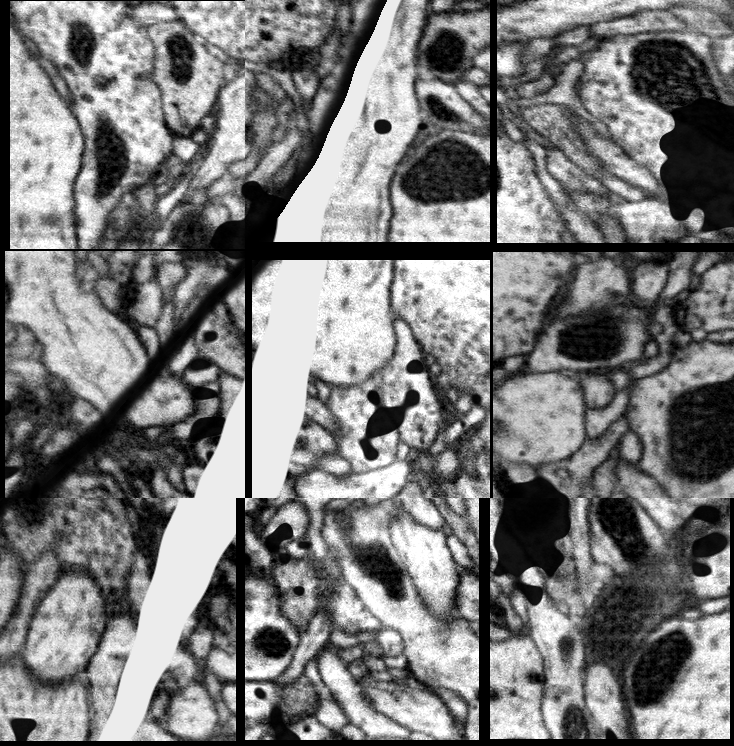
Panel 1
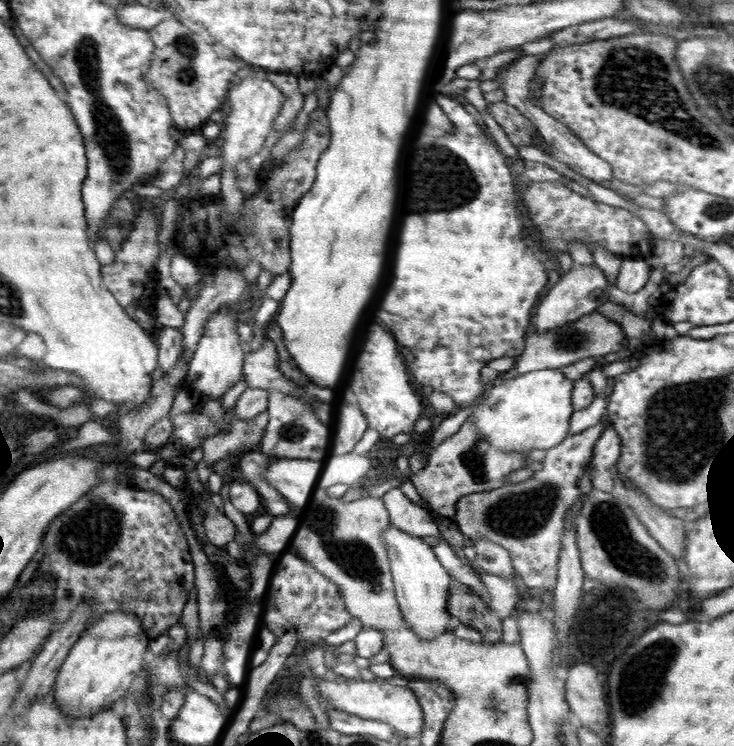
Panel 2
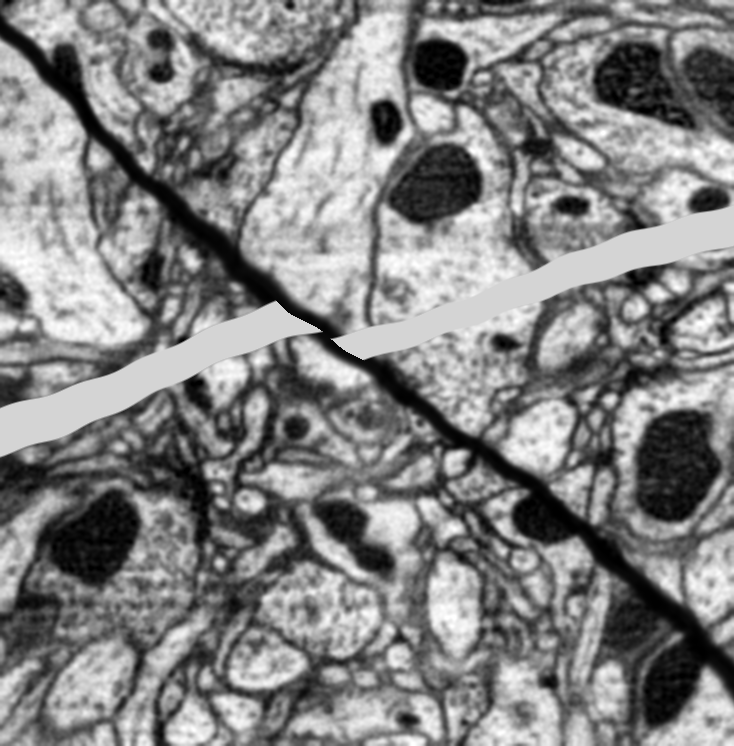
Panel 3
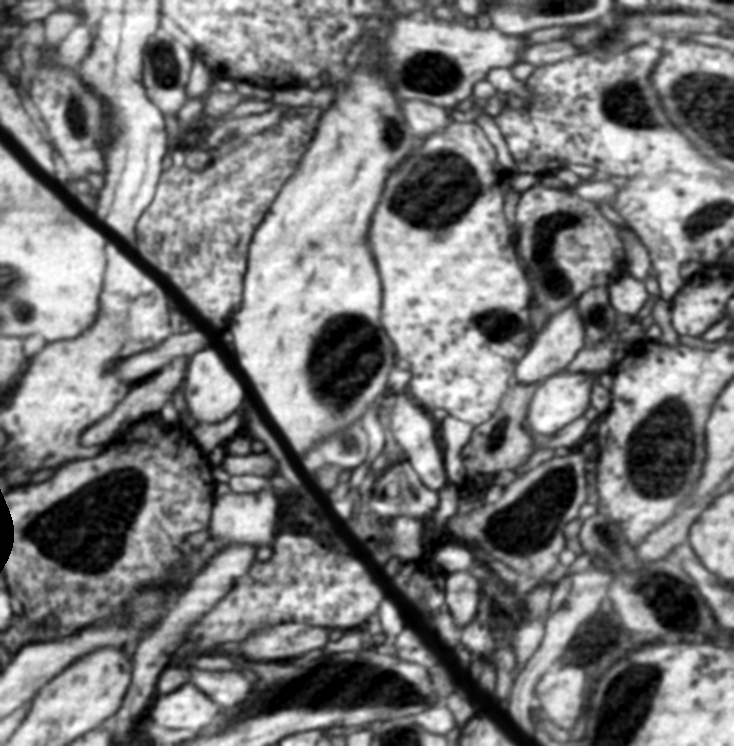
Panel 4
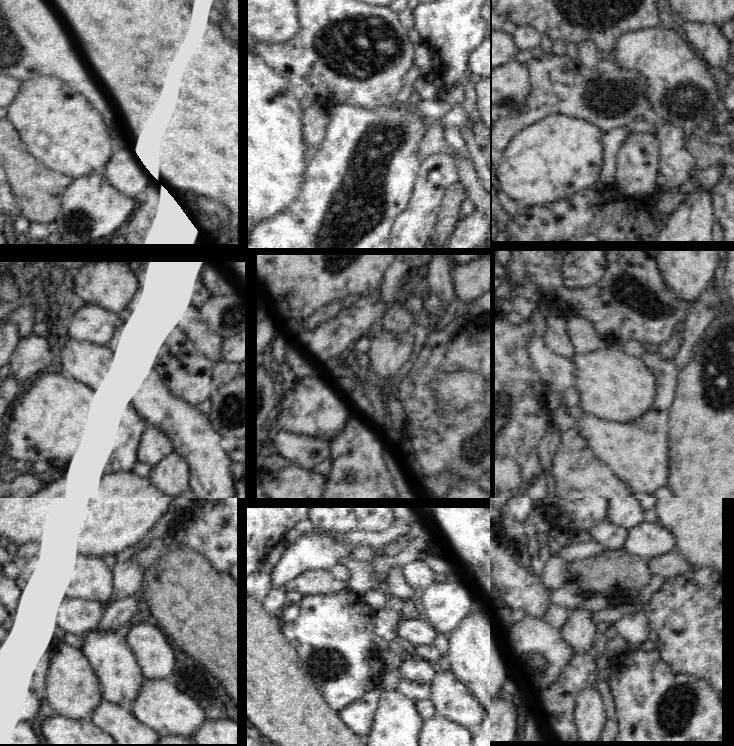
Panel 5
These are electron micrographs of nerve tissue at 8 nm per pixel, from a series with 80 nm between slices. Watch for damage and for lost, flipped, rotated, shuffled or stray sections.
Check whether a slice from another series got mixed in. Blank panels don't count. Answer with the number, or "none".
5

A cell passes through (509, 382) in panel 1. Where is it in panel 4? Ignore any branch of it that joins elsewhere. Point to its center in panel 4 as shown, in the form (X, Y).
(559, 401)

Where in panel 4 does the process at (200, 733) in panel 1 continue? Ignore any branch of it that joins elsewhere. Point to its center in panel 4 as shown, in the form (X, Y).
(186, 709)

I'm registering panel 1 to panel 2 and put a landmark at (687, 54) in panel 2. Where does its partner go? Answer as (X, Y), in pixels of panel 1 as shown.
(716, 53)

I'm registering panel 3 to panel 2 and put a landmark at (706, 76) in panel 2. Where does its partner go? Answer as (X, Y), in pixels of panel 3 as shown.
(705, 62)

